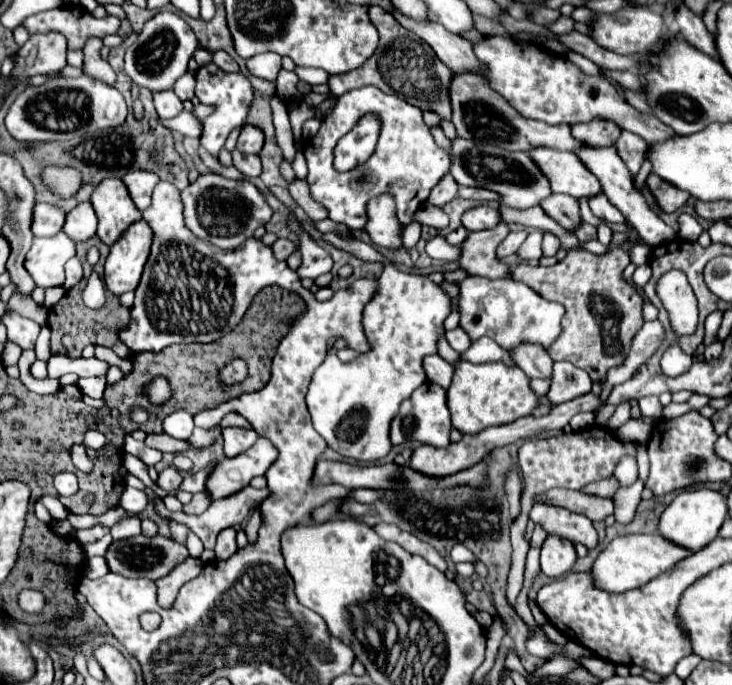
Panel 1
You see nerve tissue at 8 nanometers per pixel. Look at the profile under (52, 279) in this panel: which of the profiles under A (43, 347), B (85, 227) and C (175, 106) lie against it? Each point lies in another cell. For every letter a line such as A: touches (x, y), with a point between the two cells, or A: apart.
A: apart
B: touches (69, 238)
C: apart

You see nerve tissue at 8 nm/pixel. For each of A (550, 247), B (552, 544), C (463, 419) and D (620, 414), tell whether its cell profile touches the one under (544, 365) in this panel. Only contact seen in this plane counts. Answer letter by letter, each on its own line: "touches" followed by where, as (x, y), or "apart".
A: apart
B: apart
C: touches (524, 371)
D: apart

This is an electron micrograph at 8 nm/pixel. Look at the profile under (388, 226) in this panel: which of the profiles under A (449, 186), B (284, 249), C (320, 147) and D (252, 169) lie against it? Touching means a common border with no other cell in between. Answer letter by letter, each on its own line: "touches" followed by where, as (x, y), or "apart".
A: apart
B: apart
C: touches (395, 207)
D: apart

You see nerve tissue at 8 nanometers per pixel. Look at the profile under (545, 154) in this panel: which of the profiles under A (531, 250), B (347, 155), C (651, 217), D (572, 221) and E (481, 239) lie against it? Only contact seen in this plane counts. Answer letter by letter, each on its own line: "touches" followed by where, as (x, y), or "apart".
A: apart
B: apart
C: touches (588, 170)
D: touches (566, 194)
E: apart

